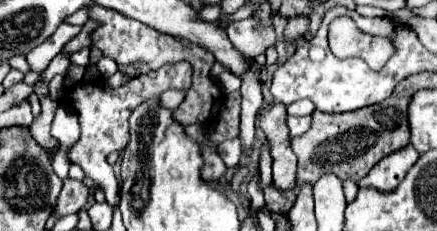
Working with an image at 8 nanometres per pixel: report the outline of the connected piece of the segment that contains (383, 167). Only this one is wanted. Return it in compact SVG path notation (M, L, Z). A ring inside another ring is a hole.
M409 144L401 148L397 154L393 152L391 156L385 156L385 160L377 162L375 168L361 180L359 188L375 188L379 192L393 192L397 184L405 178L405 174L411 170L411 166L417 162L419 152Z

